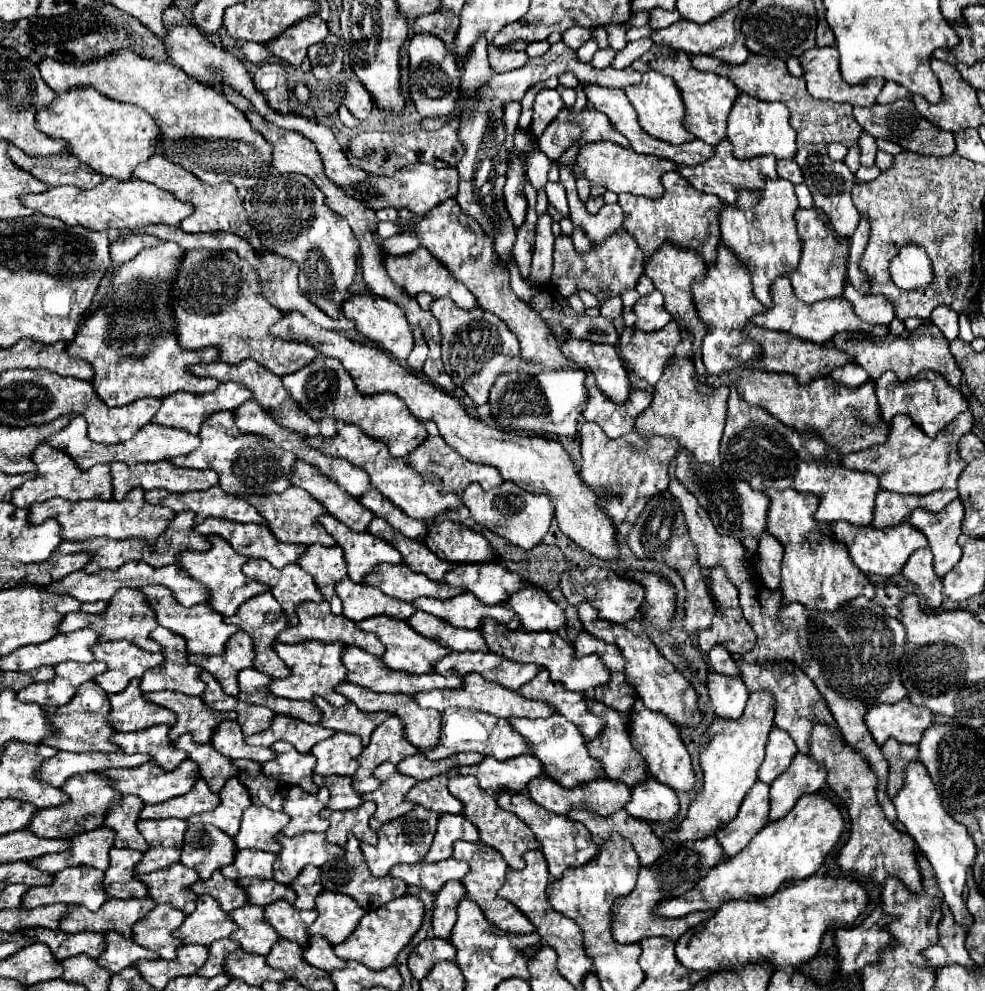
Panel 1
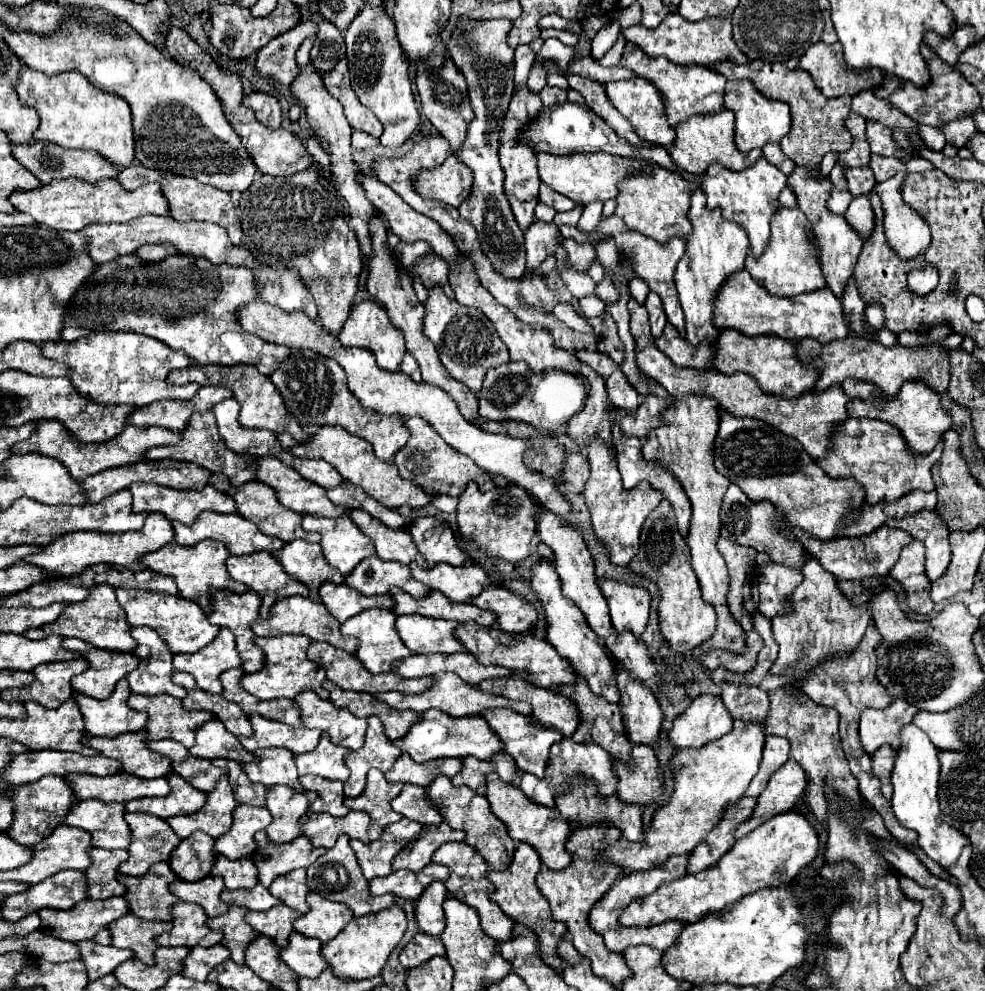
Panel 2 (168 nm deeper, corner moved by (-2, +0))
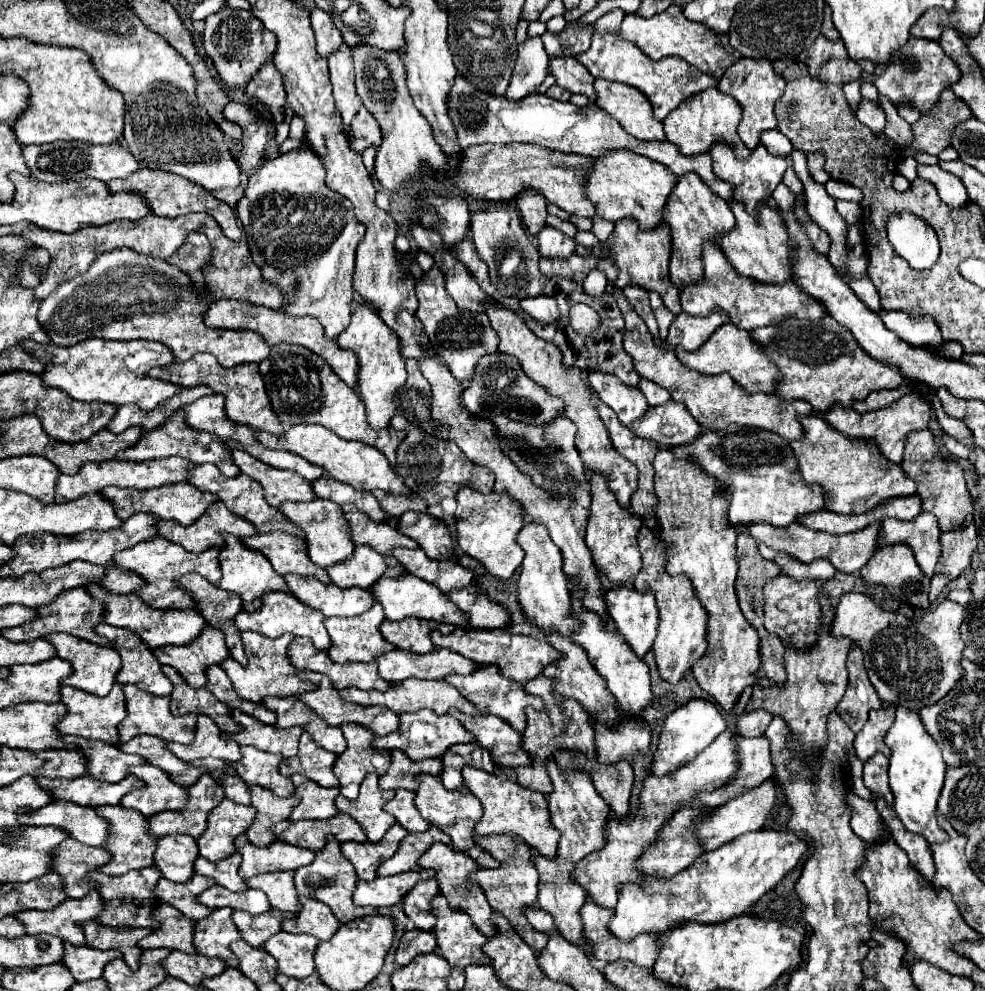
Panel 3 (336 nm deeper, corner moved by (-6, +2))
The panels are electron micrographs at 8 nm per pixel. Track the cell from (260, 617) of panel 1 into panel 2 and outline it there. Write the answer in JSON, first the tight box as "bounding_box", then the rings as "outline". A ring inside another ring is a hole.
{"bounding_box":[208,590,264,672],"outline":[[[212,590],[210,600],[214,610],[208,614],[208,620],[216,626],[226,626],[232,630],[244,672],[256,672],[260,668],[260,662],[264,662],[264,654],[260,654],[258,646],[252,646],[254,632],[250,630],[250,624],[258,618],[260,596],[252,590],[242,594]]]}

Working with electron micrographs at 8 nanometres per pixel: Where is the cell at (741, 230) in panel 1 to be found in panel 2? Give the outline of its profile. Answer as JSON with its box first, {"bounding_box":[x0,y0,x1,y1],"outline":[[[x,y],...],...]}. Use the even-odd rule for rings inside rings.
{"bounding_box":[702,158,786,258],"outline":[[[758,158],[752,166],[740,172],[732,172],[720,162],[714,162],[706,170],[706,178],[702,178],[702,190],[706,192],[708,208],[720,208],[726,220],[732,220],[746,230],[750,238],[750,252],[756,254],[756,258],[764,252],[764,246],[768,246],[770,220],[772,214],[780,208],[778,194],[784,188],[784,178],[786,174],[764,158]]]}

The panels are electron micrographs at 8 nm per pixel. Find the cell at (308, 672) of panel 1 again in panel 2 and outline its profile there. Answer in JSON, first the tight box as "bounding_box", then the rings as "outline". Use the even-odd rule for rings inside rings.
{"bounding_box":[240,634,328,700],"outline":[[[284,634],[284,636],[272,636],[272,638],[254,638],[256,646],[264,652],[264,666],[254,674],[244,674],[240,680],[240,686],[250,692],[252,696],[260,700],[276,700],[276,698],[294,698],[300,694],[300,690],[312,690],[318,696],[328,700],[328,692],[322,688],[322,682],[326,680],[326,674],[316,662],[306,658],[308,650],[308,638],[298,634]]]}

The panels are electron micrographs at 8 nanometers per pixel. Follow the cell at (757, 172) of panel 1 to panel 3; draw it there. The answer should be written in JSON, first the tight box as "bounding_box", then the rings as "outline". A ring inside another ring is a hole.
{"bounding_box":[664,88,752,160],"outline":[[[708,88],[706,92],[700,92],[692,100],[686,100],[676,110],[672,110],[668,114],[668,118],[664,120],[664,132],[666,132],[666,138],[672,144],[676,144],[680,154],[684,154],[684,156],[706,154],[706,152],[710,152],[710,148],[716,142],[726,142],[734,150],[738,160],[746,160],[748,154],[752,154],[752,152],[742,144],[742,140],[736,132],[740,118],[742,118],[742,108],[732,96],[720,94],[718,88]]]}

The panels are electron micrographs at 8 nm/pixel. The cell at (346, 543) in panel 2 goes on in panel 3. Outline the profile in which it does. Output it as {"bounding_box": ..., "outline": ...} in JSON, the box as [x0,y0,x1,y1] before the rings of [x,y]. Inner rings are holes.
{"bounding_box":[280,498,356,568],"outline":[[[318,498],[314,502],[284,502],[280,510],[288,520],[292,520],[306,532],[308,556],[316,566],[330,568],[332,564],[340,564],[340,560],[348,560],[348,556],[352,556],[352,550],[356,550],[356,546],[352,544],[352,530],[348,528],[348,520],[344,520],[344,512],[338,504]]]}

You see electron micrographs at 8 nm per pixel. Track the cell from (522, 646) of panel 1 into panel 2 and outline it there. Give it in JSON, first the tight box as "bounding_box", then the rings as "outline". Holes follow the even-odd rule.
{"bounding_box":[454,622,576,688],"outline":[[[462,622],[456,626],[454,634],[464,644],[466,652],[470,652],[484,666],[496,664],[496,666],[504,666],[510,670],[528,672],[526,682],[532,682],[532,684],[542,686],[542,688],[550,688],[550,684],[558,686],[558,684],[576,682],[576,672],[572,670],[570,662],[566,658],[560,658],[556,654],[556,650],[552,650],[552,646],[548,646],[548,642],[532,636],[530,632],[508,634],[504,630],[492,630],[488,626],[480,626],[476,622]]]}

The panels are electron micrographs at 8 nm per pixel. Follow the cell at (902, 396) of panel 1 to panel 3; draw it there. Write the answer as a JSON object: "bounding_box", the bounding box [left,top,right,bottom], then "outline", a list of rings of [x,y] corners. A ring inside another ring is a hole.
{"bounding_box":[824,392,932,464],"outline":[[[912,392],[912,394],[902,396],[898,402],[894,402],[888,408],[872,410],[872,412],[866,412],[866,414],[860,414],[854,408],[830,408],[824,414],[824,418],[830,422],[832,428],[836,428],[842,434],[860,436],[860,438],[874,438],[878,448],[880,448],[880,452],[888,460],[900,464],[900,460],[904,458],[902,452],[904,452],[904,440],[908,438],[908,432],[918,432],[918,430],[928,428],[930,414],[932,414],[930,402],[924,400],[922,396],[918,396],[918,392]]]}

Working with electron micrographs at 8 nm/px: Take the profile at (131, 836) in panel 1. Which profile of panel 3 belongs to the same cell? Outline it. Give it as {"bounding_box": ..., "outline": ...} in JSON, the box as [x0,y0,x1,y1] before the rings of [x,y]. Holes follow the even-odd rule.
{"bounding_box":[22,800,108,846],"outline":[[[52,800],[38,812],[22,816],[26,826],[56,826],[70,834],[70,838],[90,844],[104,846],[108,840],[108,822],[94,808],[80,808],[66,800]]]}

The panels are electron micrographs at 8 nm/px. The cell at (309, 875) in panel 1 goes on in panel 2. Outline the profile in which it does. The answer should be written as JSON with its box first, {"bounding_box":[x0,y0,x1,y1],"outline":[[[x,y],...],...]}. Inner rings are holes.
{"bounding_box":[268,870,308,914],"outline":[[[292,870],[288,874],[278,876],[268,892],[272,896],[276,896],[278,900],[282,900],[286,906],[298,910],[300,914],[308,912],[308,904],[306,904],[306,894],[308,894],[308,886],[304,882],[306,878],[306,870]]]}

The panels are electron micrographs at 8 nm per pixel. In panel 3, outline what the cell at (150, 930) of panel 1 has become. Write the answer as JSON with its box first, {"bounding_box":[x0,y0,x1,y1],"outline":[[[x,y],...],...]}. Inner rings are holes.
{"bounding_box":[84,920,152,970],"outline":[[[98,920],[84,922],[84,934],[88,940],[88,946],[100,948],[100,950],[120,950],[124,954],[126,964],[136,970],[140,966],[142,950],[138,942],[152,934],[152,928],[108,928],[106,924],[100,924]]]}

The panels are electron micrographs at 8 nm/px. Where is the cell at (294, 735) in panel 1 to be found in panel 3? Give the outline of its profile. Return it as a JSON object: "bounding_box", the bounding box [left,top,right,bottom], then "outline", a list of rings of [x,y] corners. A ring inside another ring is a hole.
{"bounding_box":[232,710,304,758],"outline":[[[232,710],[232,716],[240,726],[244,726],[244,730],[232,736],[238,744],[250,744],[264,752],[278,752],[284,758],[296,756],[300,734],[304,732],[302,728],[282,730],[276,726],[266,726],[266,724],[260,724],[258,720],[252,720],[252,716],[240,710]]]}

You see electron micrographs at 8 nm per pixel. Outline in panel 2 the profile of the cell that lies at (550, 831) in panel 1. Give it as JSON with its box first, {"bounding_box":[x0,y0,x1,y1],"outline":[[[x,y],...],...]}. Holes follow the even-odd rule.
{"bounding_box":[486,774,572,870],"outline":[[[496,774],[486,776],[486,800],[490,802],[490,808],[496,818],[500,818],[508,830],[508,836],[516,842],[528,842],[536,852],[540,854],[540,860],[550,870],[562,870],[572,862],[572,856],[564,850],[564,842],[570,834],[568,820],[560,818],[560,812],[556,808],[546,808],[530,800],[520,788],[500,782]]]}

